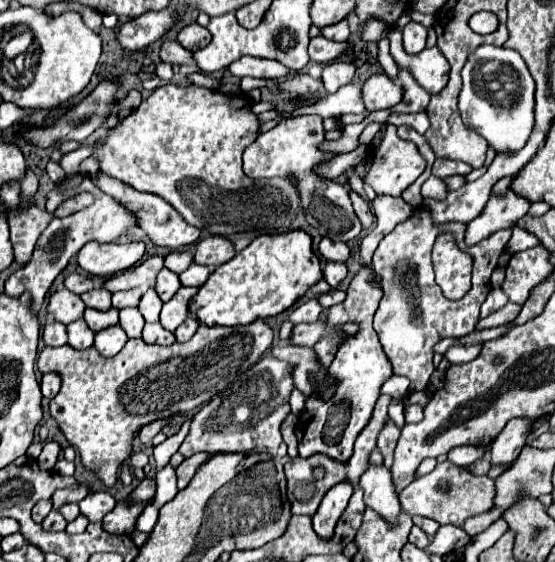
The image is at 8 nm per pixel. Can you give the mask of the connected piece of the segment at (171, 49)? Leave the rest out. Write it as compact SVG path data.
M163 42L161 46L161 60L169 64L187 64L195 66L195 58L191 50L185 50L179 42Z

